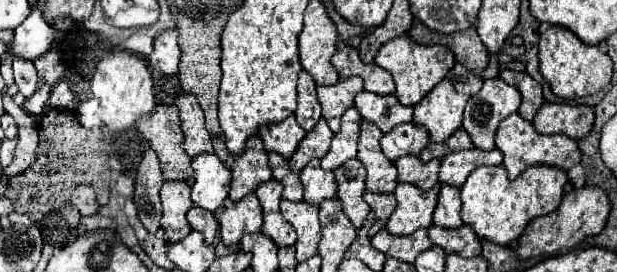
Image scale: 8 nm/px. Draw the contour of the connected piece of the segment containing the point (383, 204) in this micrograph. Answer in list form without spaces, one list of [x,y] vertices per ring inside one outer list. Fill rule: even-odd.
[[[366,191],[364,193],[364,199],[372,207],[372,211],[376,213],[376,219],[378,219],[370,227],[370,237],[372,237],[372,235],[376,235],[386,225],[388,217],[396,209],[396,197],[394,197],[394,193],[374,193],[374,191]]]

